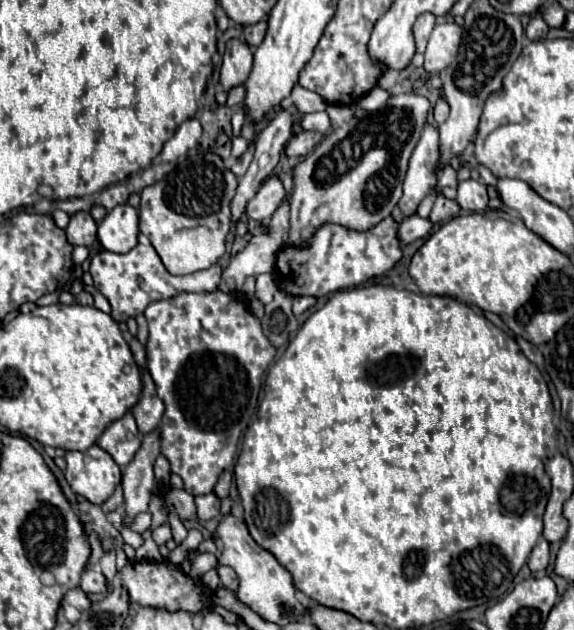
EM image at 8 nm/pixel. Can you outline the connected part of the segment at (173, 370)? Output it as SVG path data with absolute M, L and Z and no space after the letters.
M213 291L213 293L181 293L173 299L165 299L165 301L155 301L145 309L145 317L149 323L149 339L145 345L147 351L147 369L155 381L157 387L157 395L163 399L165 403L165 413L161 419L161 453L169 459L171 463L171 471L177 473L183 483L185 483L185 491L191 495L207 495L213 491L219 475L223 473L225 467L229 467L237 455L237 445L239 445L239 437L245 433L249 419L253 415L253 411L257 409L257 397L259 397L259 389L261 389L261 377L265 373L265 369L269 367L269 363L275 357L275 347L267 341L267 337L263 335L261 329L261 321L249 311L247 303L243 299L233 299L227 293L221 291Z

